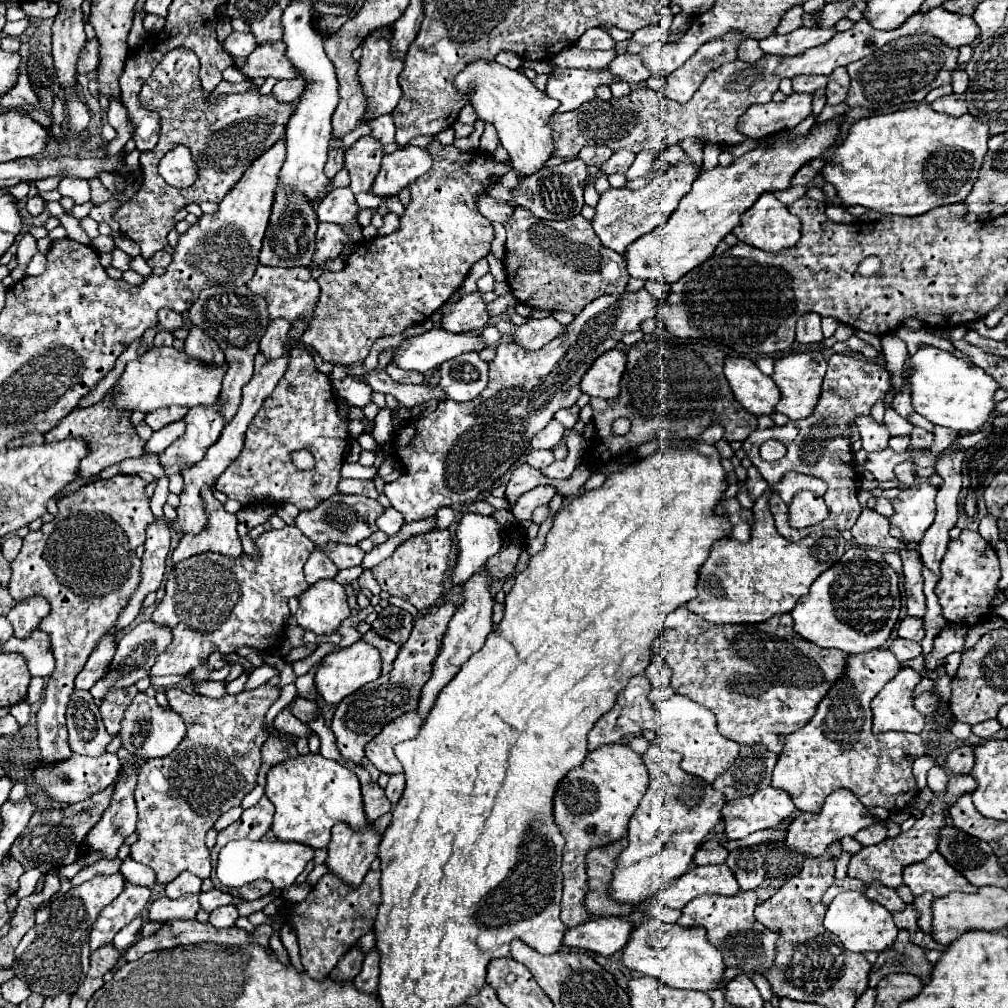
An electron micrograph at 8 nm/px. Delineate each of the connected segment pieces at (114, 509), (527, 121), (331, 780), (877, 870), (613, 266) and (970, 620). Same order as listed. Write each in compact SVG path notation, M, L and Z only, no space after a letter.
M114 475L112 479L100 479L80 487L76 493L58 499L58 513L50 523L44 523L38 531L30 531L24 537L24 545L16 559L12 561L10 593L16 601L30 595L42 595L50 601L50 615L42 619L38 629L46 631L52 641L52 653L56 659L56 669L48 677L44 699L38 711L38 747L46 761L62 761L70 757L68 733L66 733L66 703L74 691L74 679L82 671L86 657L94 651L94 645L116 627L118 613L126 609L130 593L138 589L140 579L140 559L136 557L136 547L146 541L146 525L154 521L150 511L150 497L146 495L146 481L128 475Z
M478 59L472 61L462 73L456 75L454 85L458 93L466 95L474 111L484 123L494 125L502 147L510 155L510 163L516 167L518 175L530 175L542 169L544 161L552 157L552 131L548 127L548 119L556 113L558 101L550 99L544 91L536 89L536 85L516 69L508 69L498 65L496 61Z
M320 753L298 755L296 759L282 761L282 765L274 765L274 769L268 773L266 797L276 809L272 831L280 841L300 841L320 849L328 845L334 823L346 821L354 829L368 825L358 777L342 763L326 759Z
M950 775L950 783L948 783L948 793L944 799L936 797L936 807L928 805L924 809L924 815L914 823L912 829L902 831L898 837L894 839L884 839L878 845L870 845L870 847L862 847L858 853L852 855L850 863L848 863L848 877L856 877L860 881L864 881L866 885L872 881L880 881L888 887L898 887L902 883L902 869L910 863L918 863L924 861L930 853L936 851L938 845L938 829L942 827L944 821L944 807L950 807L962 793L970 793L976 787L976 781L972 779L972 775Z
M514 207L514 213L504 227L508 231L504 267L508 285L520 303L578 315L596 297L622 293L630 281L626 259L604 247L590 221L582 215L568 221L544 221L534 217L528 209Z
M962 531L958 539L952 539L948 543L946 555L940 565L940 573L942 579L938 581L934 591L942 607L942 617L950 623L960 623L960 625L978 623L978 619L982 619L988 613L992 597L998 591L1000 565L996 551L980 537L978 531Z

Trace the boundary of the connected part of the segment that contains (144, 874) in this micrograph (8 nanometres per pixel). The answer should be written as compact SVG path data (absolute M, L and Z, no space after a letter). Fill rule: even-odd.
M126 857L126 859L124 859L120 871L122 871L122 875L124 875L130 883L134 883L134 885L142 885L142 887L152 887L152 885L156 885L154 871L152 871L150 867L146 867L146 865L134 861L132 857Z

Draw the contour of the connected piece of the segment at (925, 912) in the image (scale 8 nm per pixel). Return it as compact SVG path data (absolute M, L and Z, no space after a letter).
M922 893L920 897L914 899L914 907L918 911L918 927L924 933L932 933L932 903L934 903L932 893Z

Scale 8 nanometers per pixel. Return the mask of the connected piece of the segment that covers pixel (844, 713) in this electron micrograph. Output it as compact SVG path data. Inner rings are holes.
M888 649L850 655L842 677L818 703L816 715L802 729L786 737L772 773L772 787L790 793L794 805L810 813L818 813L824 799L842 787L850 789L868 809L880 805L894 811L898 805L896 797L902 795L904 809L918 793L912 763L928 755L928 745L926 741L922 743L922 735L897 731L874 735L870 727L870 701L898 671L900 663Z

